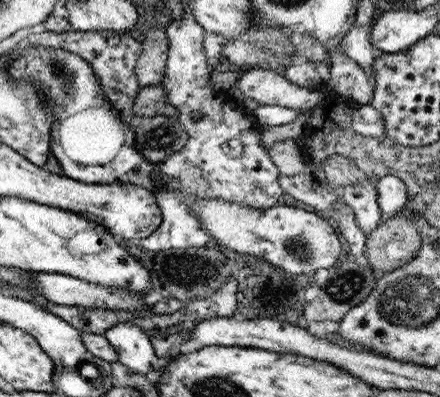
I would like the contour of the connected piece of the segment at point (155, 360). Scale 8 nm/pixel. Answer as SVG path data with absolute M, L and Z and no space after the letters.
M116 321L112 328L105 331L104 336L116 350L116 360L135 374L147 376L168 364L167 358L157 357L148 336L129 321Z

